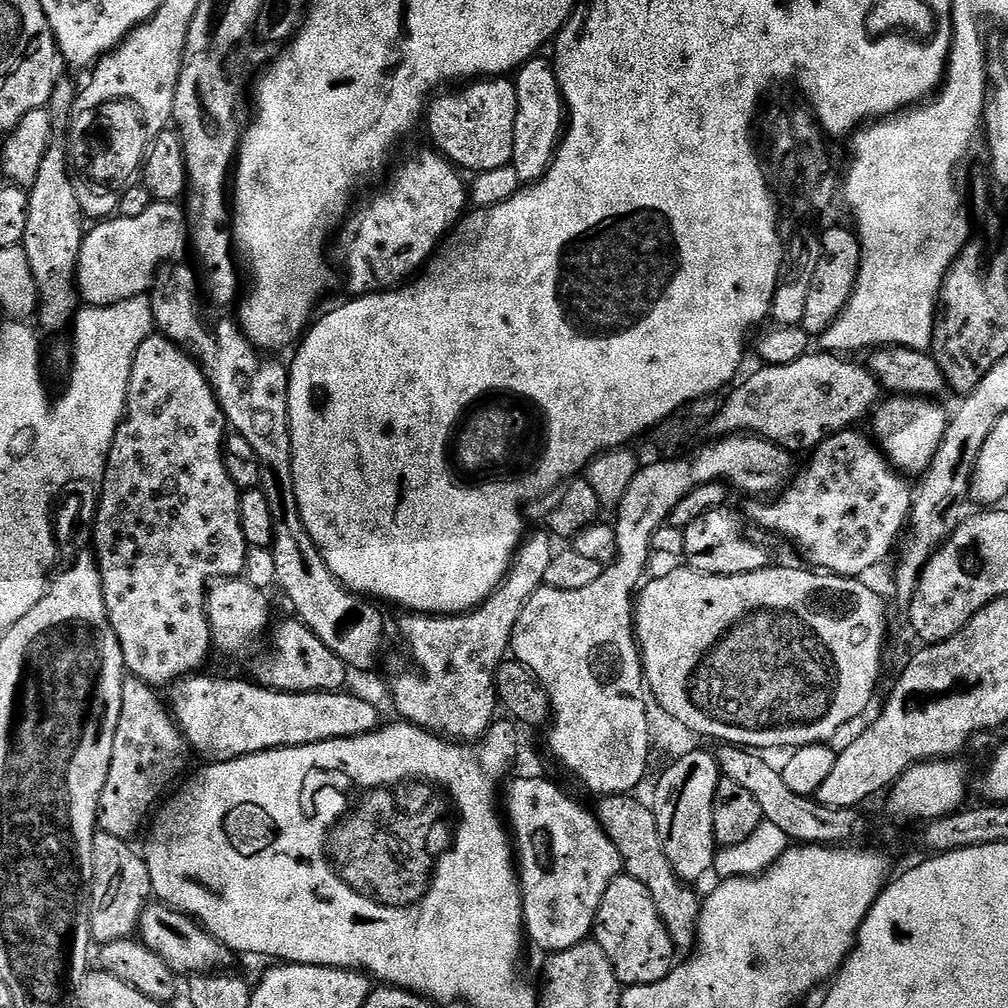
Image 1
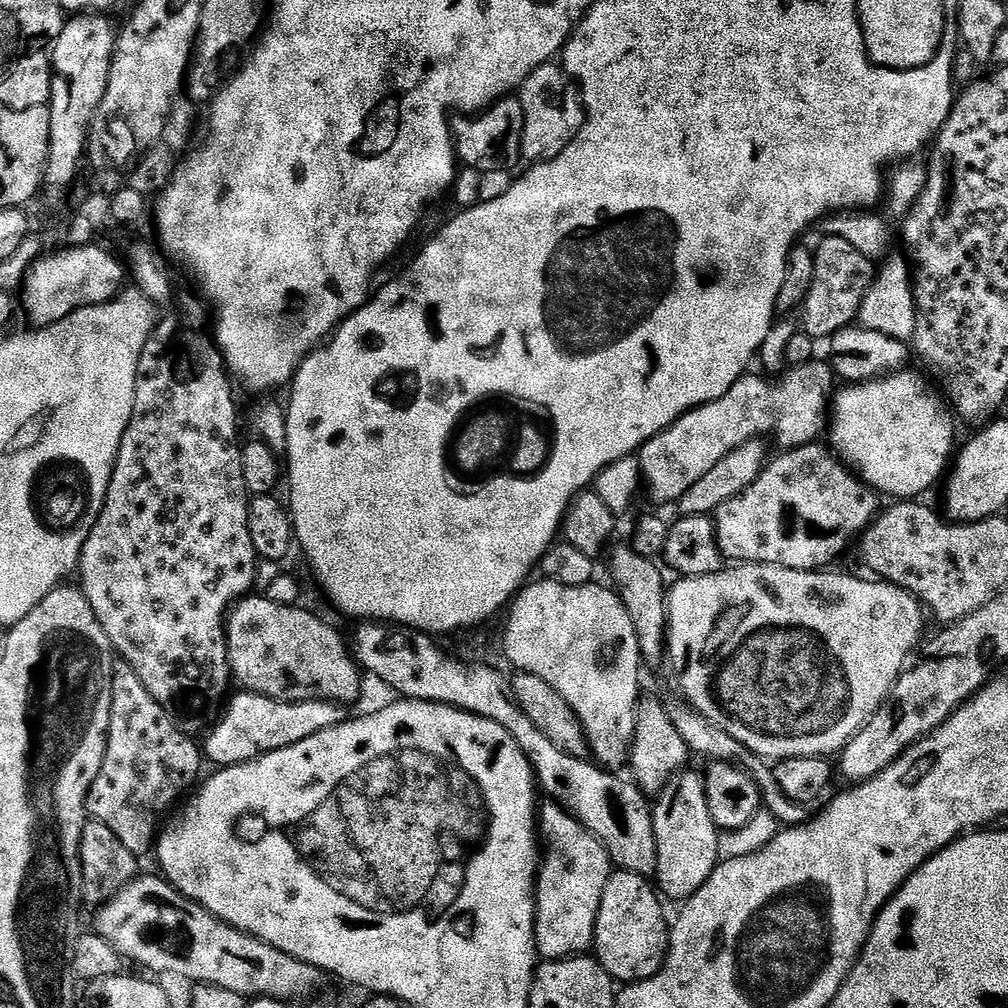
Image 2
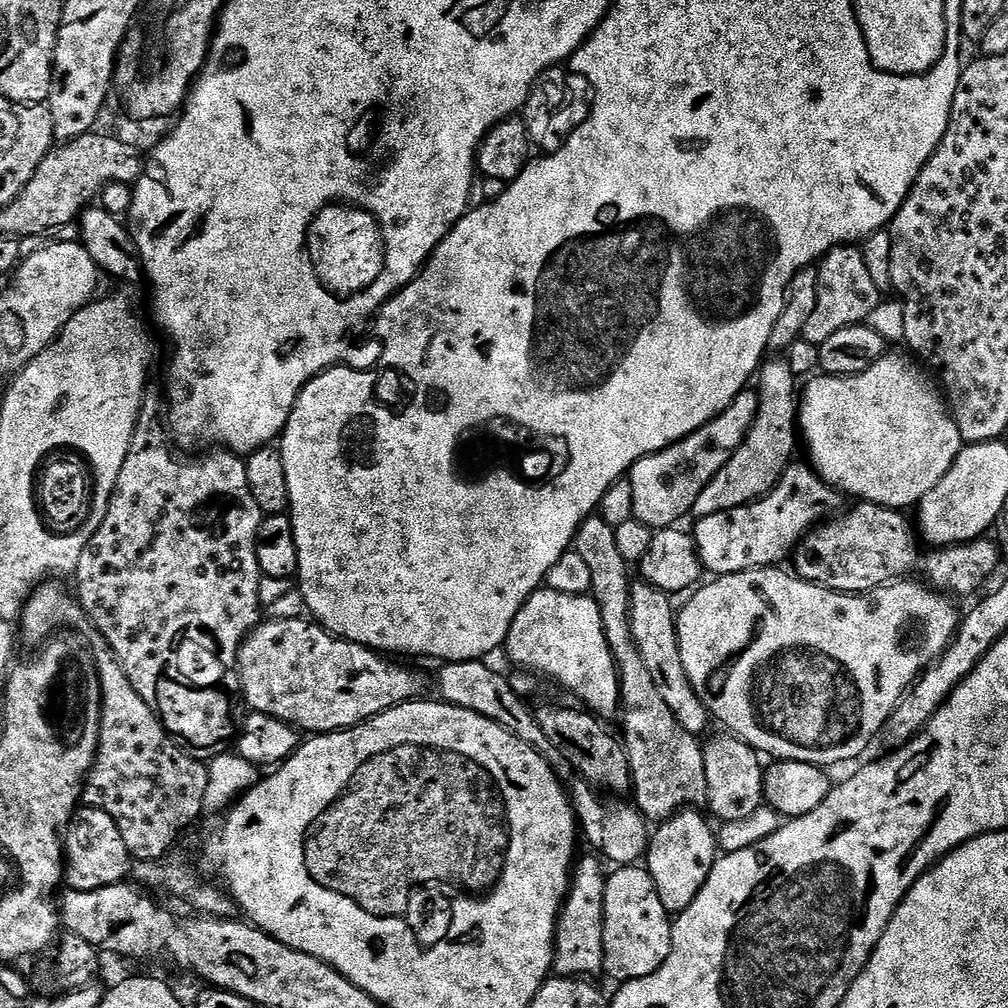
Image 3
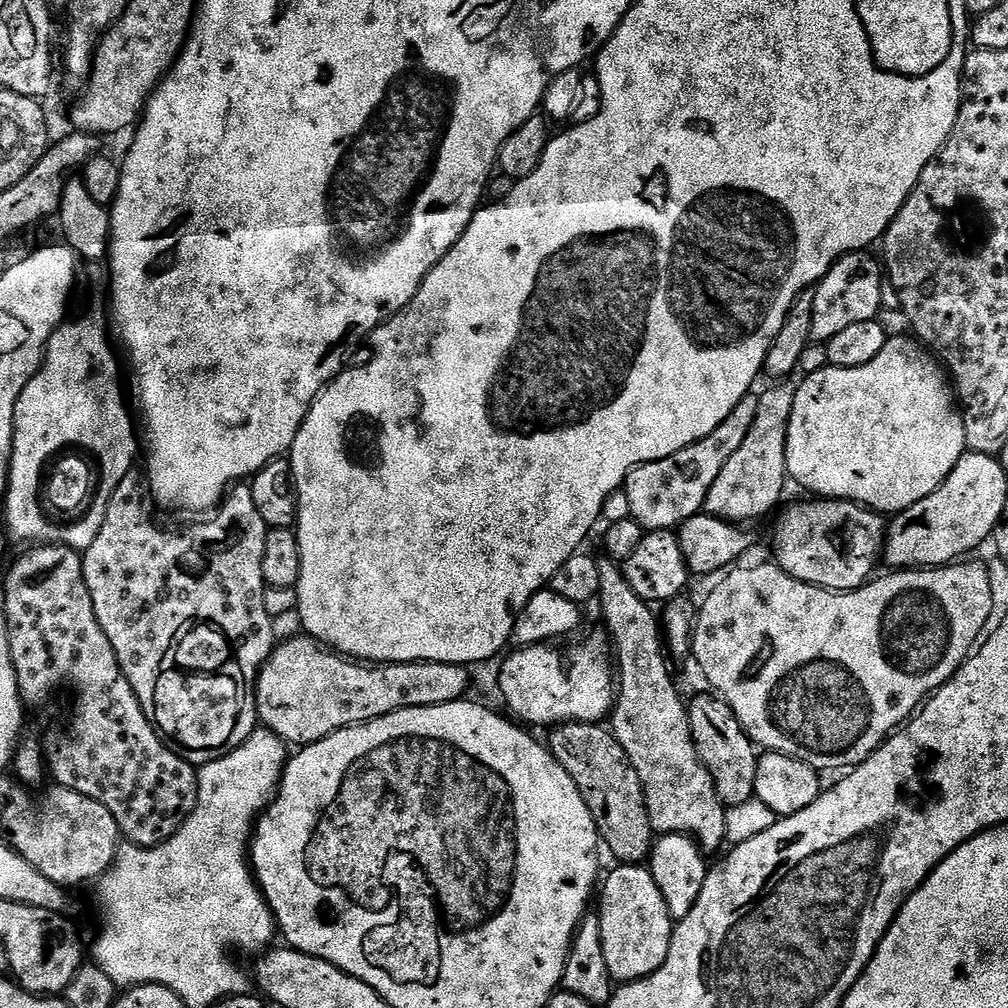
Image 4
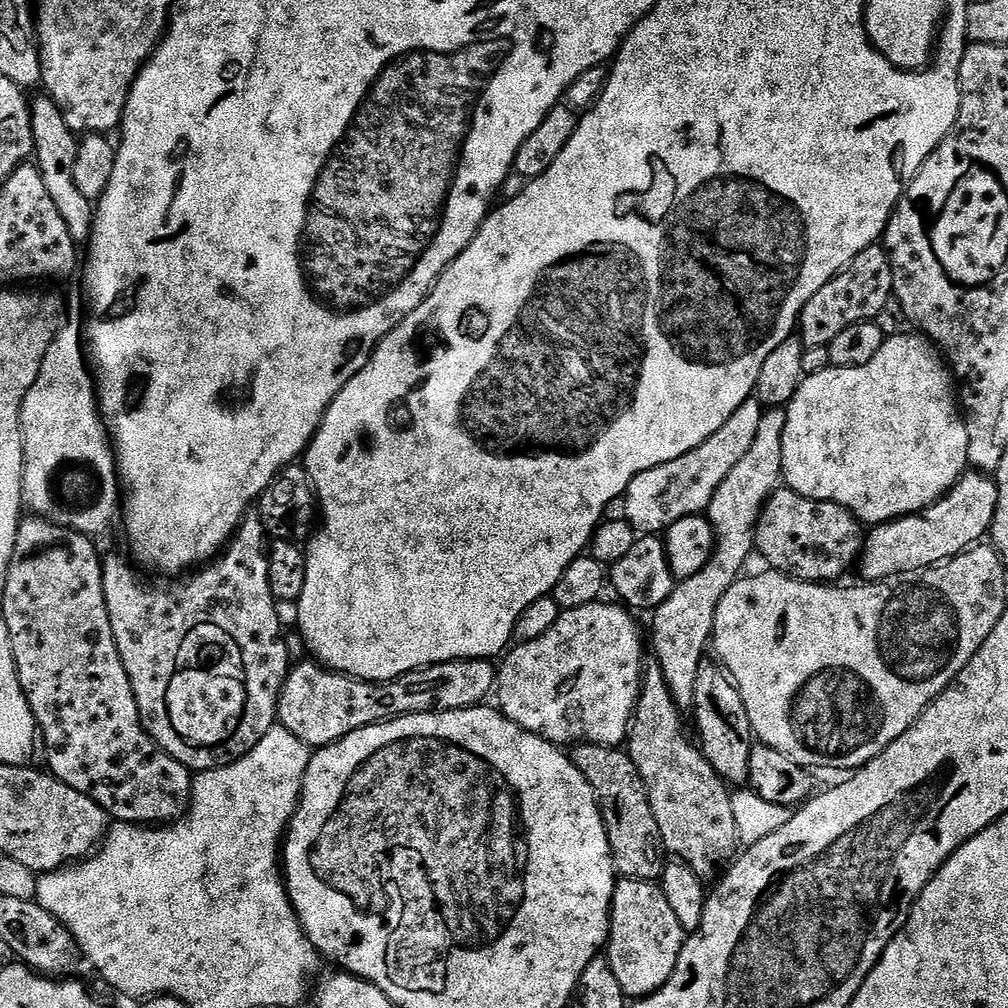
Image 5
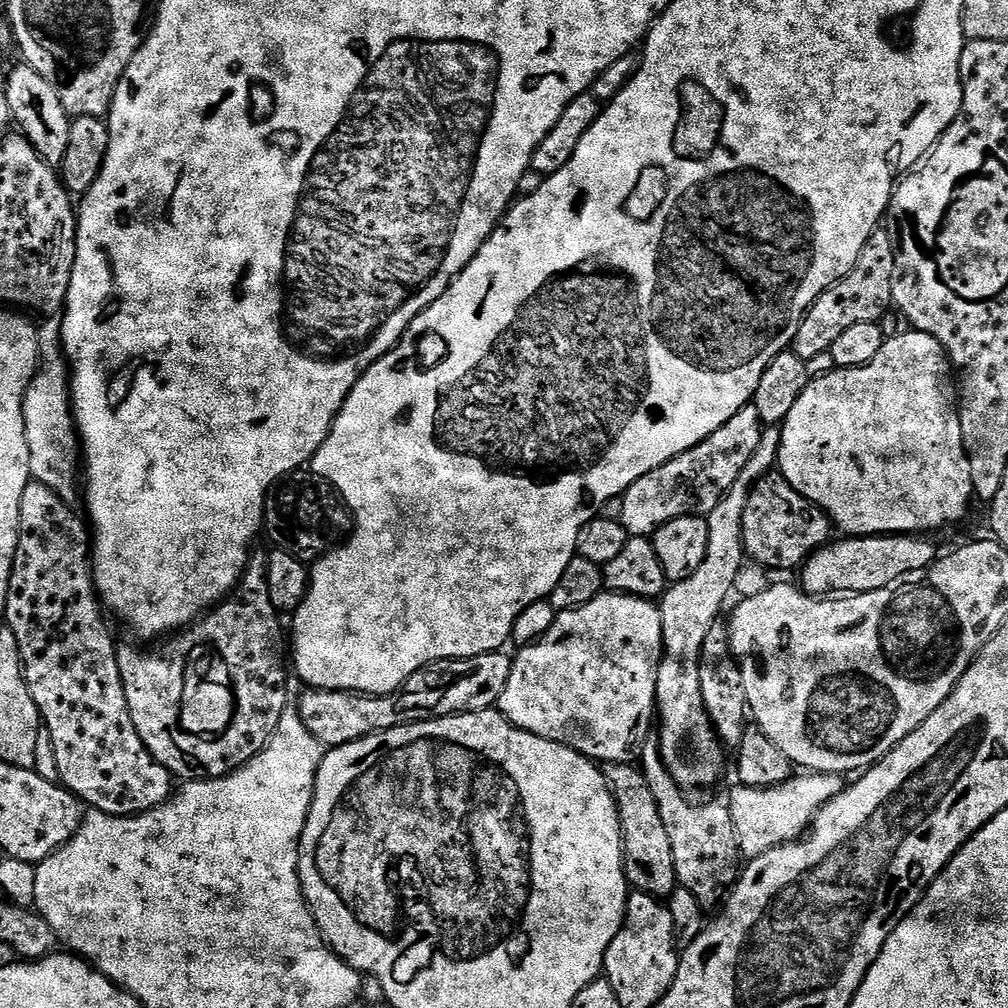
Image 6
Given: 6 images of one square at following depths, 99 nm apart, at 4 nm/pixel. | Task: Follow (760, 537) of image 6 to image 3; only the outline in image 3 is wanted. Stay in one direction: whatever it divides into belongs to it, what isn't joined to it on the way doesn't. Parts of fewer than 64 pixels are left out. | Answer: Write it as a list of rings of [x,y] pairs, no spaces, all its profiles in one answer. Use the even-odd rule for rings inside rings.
[[[860,502],[855,505],[857,508],[849,507],[843,514],[835,518],[829,518],[823,524],[816,525],[797,546],[794,553],[796,560],[795,575],[801,580],[810,580],[814,584],[823,584],[825,588],[835,592],[873,592],[883,584],[895,582],[901,578],[908,578],[913,575],[916,563],[920,560],[920,552],[916,549],[918,536],[914,531],[914,524],[908,520],[903,511],[899,508],[887,508],[881,504],[869,504]]]

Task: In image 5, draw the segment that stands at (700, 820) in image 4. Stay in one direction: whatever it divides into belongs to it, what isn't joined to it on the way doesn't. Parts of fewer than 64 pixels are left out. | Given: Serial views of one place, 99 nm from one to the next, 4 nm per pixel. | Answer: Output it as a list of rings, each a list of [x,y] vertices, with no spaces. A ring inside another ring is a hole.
[[[649,663],[640,682],[640,697],[628,729],[626,751],[634,766],[638,766],[642,782],[646,782],[650,810],[654,810],[665,853],[690,866],[700,880],[716,882],[738,855],[732,792],[699,747],[688,741],[680,716],[682,709],[674,702],[660,665]]]

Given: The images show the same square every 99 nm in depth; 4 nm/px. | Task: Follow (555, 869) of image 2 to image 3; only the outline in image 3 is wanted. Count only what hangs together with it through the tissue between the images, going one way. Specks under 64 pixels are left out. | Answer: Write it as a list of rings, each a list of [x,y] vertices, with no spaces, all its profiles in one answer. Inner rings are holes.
[[[595,855],[583,856],[575,865],[564,907],[556,922],[556,954],[552,957],[552,967],[557,976],[596,978],[604,970],[605,865]]]

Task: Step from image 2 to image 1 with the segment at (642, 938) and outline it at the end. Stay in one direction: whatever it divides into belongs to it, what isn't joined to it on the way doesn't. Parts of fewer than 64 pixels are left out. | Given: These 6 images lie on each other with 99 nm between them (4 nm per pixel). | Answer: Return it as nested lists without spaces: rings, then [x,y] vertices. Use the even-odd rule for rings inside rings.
[[[627,874],[614,877],[610,886],[606,886],[598,906],[594,938],[606,950],[606,958],[610,958],[610,966],[614,966],[614,974],[624,986],[662,982],[678,960],[677,946],[654,906],[654,898],[650,898],[650,890]]]

